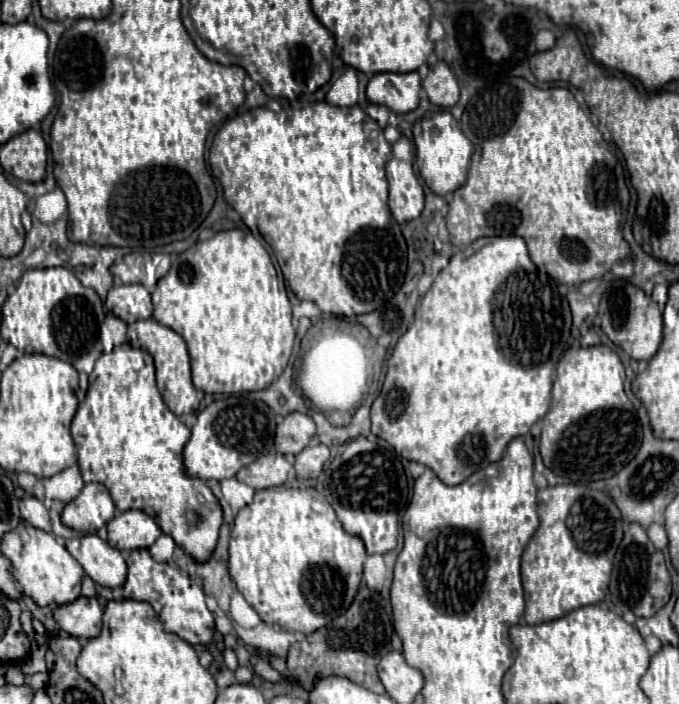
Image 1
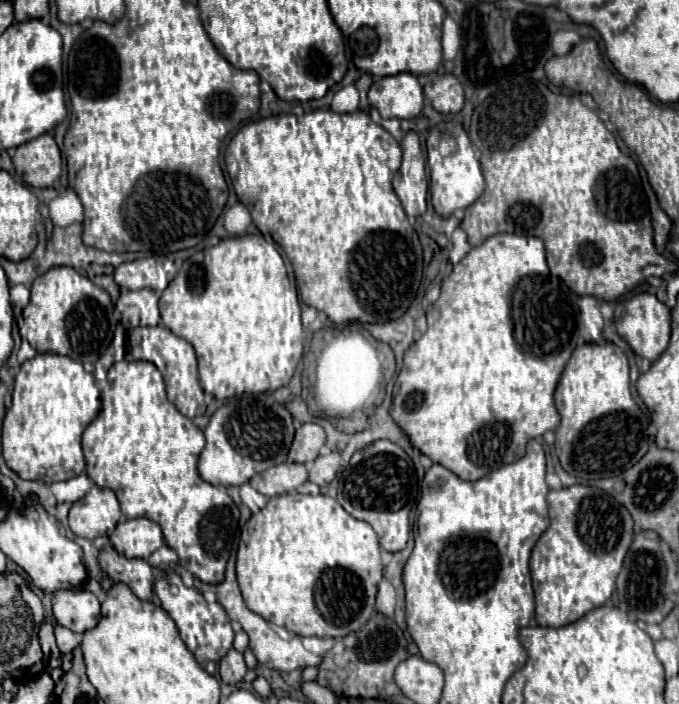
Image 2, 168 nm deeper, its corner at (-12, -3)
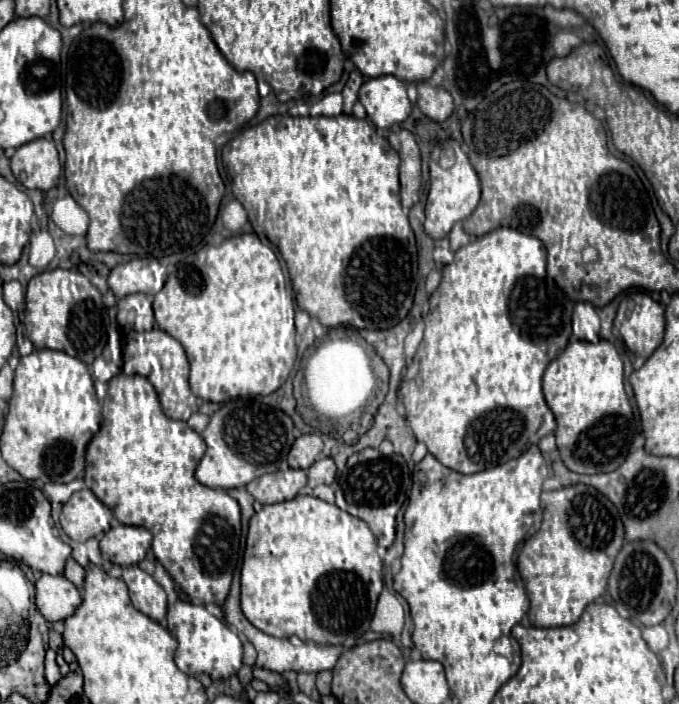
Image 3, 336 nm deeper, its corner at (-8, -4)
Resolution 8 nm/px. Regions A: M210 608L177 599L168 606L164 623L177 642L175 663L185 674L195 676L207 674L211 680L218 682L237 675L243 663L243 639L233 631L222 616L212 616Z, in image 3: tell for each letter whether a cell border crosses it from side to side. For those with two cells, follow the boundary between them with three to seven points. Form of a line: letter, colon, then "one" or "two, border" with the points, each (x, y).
A: one

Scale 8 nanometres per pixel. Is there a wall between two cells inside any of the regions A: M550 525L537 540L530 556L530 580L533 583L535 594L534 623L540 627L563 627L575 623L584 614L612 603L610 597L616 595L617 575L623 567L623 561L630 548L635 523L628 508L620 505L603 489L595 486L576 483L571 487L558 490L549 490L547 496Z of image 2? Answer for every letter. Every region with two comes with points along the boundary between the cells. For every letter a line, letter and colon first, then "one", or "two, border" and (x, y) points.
A: one

